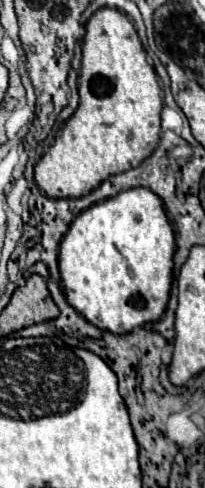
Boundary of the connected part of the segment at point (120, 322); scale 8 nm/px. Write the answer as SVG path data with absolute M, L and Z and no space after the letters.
M150 188L120 192L80 212L66 232L58 254L66 300L88 322L112 334L156 322L168 304L174 252L174 230L162 198Z

